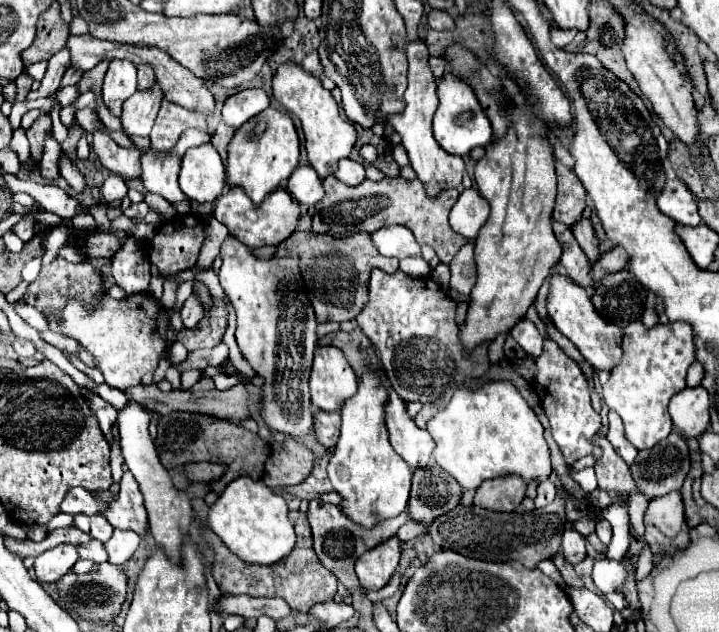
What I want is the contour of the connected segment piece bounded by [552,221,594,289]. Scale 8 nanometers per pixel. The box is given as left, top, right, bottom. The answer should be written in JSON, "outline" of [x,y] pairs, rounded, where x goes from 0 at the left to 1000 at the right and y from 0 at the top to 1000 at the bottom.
{"outline":[[[768,350],[768,359],[771,359],[773,378],[782,388],[782,407],[776,413],[776,419],[782,422],[782,432],[787,432],[807,454],[826,457],[826,448],[821,441],[821,413],[815,410],[812,397],[807,394],[804,381],[798,378],[796,366],[776,350]]]}

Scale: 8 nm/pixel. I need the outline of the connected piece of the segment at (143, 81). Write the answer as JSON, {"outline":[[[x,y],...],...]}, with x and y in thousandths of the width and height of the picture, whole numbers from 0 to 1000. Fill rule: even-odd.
{"outline":[[[192,103],[192,141],[203,141],[214,134],[214,109],[209,103]]]}

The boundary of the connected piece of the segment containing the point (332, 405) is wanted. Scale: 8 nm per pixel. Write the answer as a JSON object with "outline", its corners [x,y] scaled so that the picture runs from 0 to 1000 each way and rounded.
{"outline":[[[439,549],[431,593],[434,641],[448,650],[470,650],[495,622],[495,593],[476,555],[467,549]]]}

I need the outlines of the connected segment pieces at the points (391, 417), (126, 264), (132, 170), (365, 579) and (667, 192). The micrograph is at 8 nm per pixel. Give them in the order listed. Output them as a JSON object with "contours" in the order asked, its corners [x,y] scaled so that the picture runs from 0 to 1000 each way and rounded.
{"contours":[[[[534,603],[534,609],[542,619],[537,641],[537,672],[545,707],[570,736],[570,742],[598,739],[604,695],[590,679],[581,679],[579,669],[565,657],[565,638],[551,625],[548,616],[542,616],[542,606]]],[[[178,375],[156,407],[156,438],[175,467],[209,460],[209,413],[192,378]]],[[[150,204],[128,207],[128,236],[139,258],[164,274],[170,280],[192,280],[195,277],[195,242],[186,236],[170,236],[153,214]]],[[[549,848],[526,859],[520,869],[509,872],[495,891],[495,910],[503,929],[526,935],[531,932],[542,910],[556,891],[556,856]]],[[[946,283],[926,286],[921,305],[915,309],[915,331],[946,356],[957,359],[976,356],[976,343],[971,340],[968,328],[968,312]]]]}

